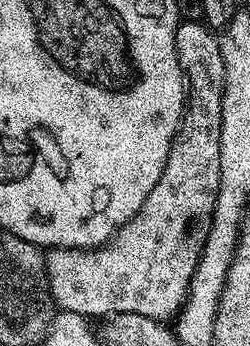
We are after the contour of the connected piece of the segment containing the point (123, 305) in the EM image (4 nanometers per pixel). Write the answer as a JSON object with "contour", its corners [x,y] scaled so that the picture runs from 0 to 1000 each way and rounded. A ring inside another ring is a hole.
{"contour":[[[736,58],[708,75],[704,153],[720,171],[720,199],[740,223],[760,225],[760,251],[744,266],[736,341],[720,353],[716,382],[688,402],[648,514],[632,514],[632,538],[600,549],[600,572],[568,584],[560,616],[472,662],[428,705],[364,723],[228,717],[188,731],[192,838],[208,847],[228,893],[340,919],[428,919],[460,902],[532,902],[584,908],[584,919],[672,931],[720,887],[740,887],[752,829],[800,757],[808,720],[804,685],[752,682],[752,668],[768,647],[812,650],[848,633],[856,584],[872,572],[896,182],[868,95],[828,69],[780,58]]]}

